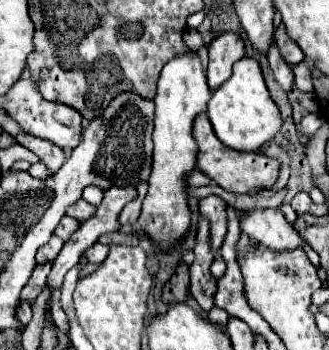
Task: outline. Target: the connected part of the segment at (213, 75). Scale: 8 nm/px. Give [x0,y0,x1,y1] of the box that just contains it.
[207,34,245,90]

